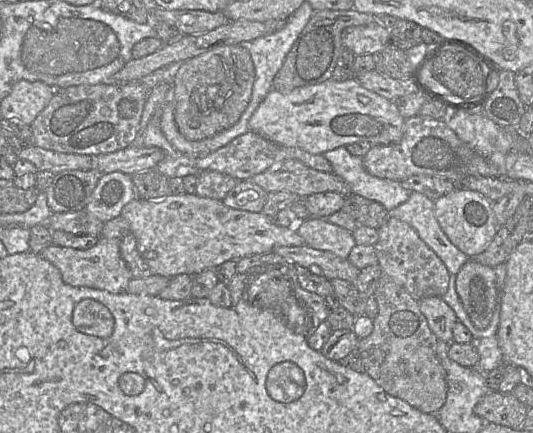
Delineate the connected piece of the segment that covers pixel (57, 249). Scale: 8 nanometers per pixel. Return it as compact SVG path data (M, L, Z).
M99 237L95 246L85 250L51 244L40 255L58 268L65 283L74 287L89 287L119 294L126 292L132 279L131 272L121 257L118 239Z

